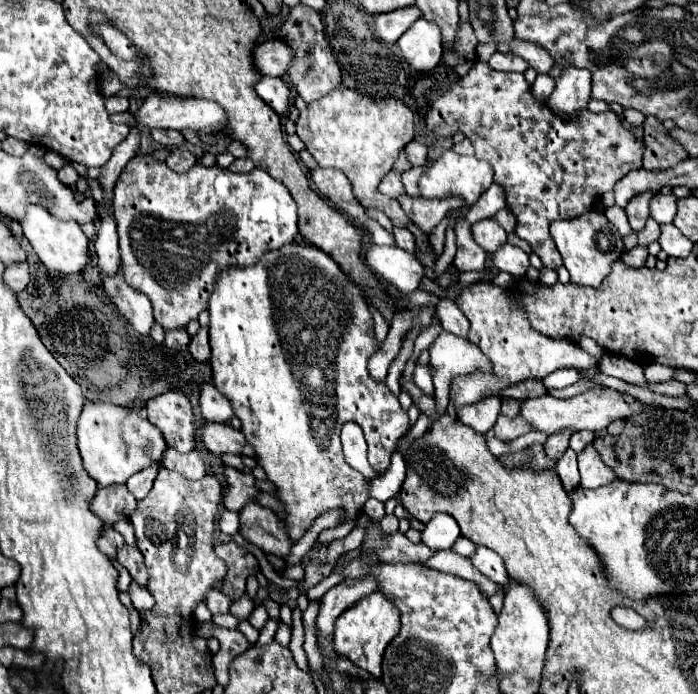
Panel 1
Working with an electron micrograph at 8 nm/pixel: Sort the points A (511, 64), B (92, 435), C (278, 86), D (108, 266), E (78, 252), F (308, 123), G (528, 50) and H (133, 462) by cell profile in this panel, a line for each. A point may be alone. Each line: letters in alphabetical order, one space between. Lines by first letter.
A
B H
C
D
E
F
G

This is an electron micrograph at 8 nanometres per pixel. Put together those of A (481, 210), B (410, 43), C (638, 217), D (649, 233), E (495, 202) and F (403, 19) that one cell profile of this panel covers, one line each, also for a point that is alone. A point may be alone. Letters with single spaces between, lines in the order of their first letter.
A E
B
C
D
F

